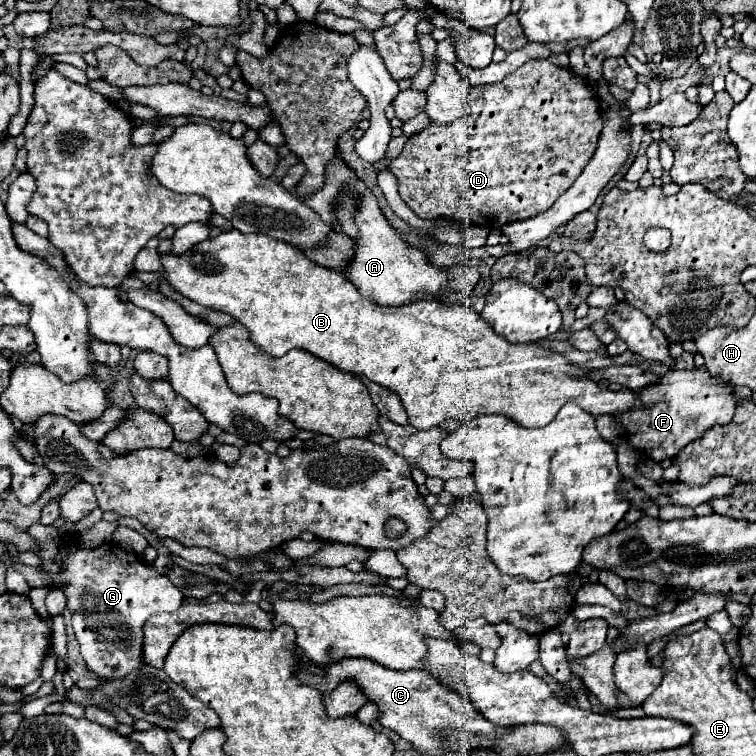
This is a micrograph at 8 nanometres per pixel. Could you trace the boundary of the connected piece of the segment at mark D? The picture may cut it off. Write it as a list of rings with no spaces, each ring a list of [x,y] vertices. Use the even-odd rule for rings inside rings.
[[[529,60],[527,64],[523,64],[523,68],[509,74],[505,80],[481,88],[481,92],[479,92],[479,114],[475,112],[475,114],[461,116],[459,120],[455,120],[451,124],[429,124],[425,130],[409,136],[403,152],[395,160],[391,160],[389,170],[397,178],[401,200],[419,218],[455,218],[455,220],[463,220],[465,224],[483,226],[487,230],[493,230],[493,228],[501,228],[505,224],[525,220],[529,216],[537,216],[539,212],[549,210],[553,206],[553,202],[577,180],[577,176],[583,172],[583,168],[591,160],[591,156],[595,152],[595,146],[597,146],[597,138],[601,134],[601,128],[603,128],[603,122],[601,122],[601,116],[599,116],[597,94],[585,84],[585,80],[581,76],[573,74],[569,68],[553,66],[547,60]]]

